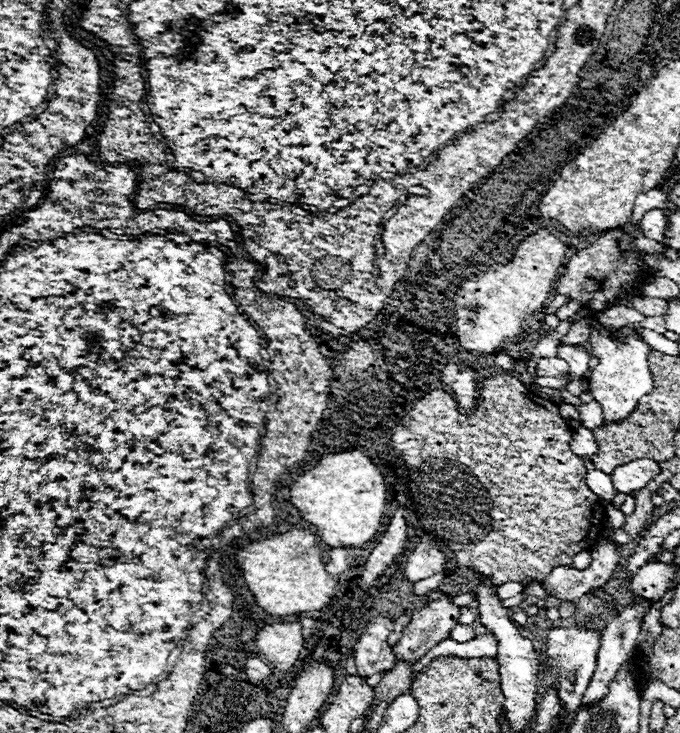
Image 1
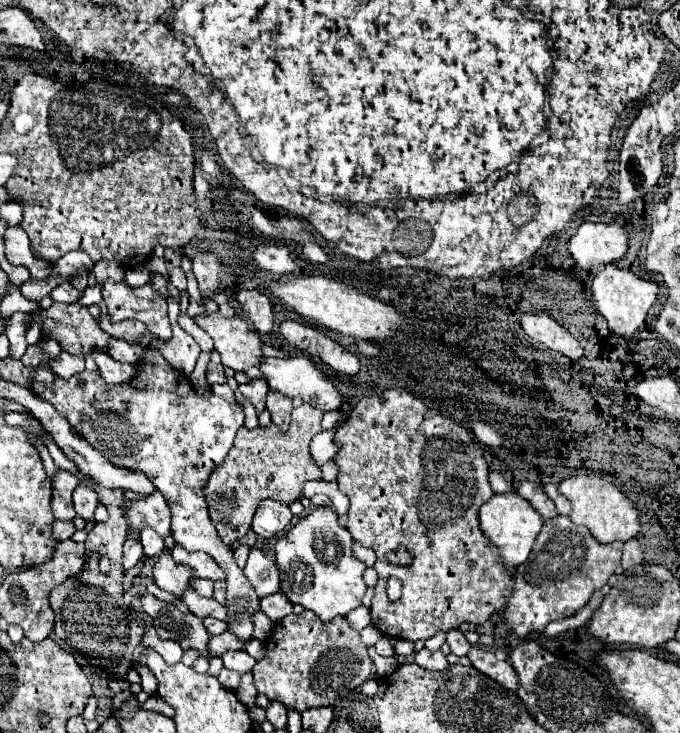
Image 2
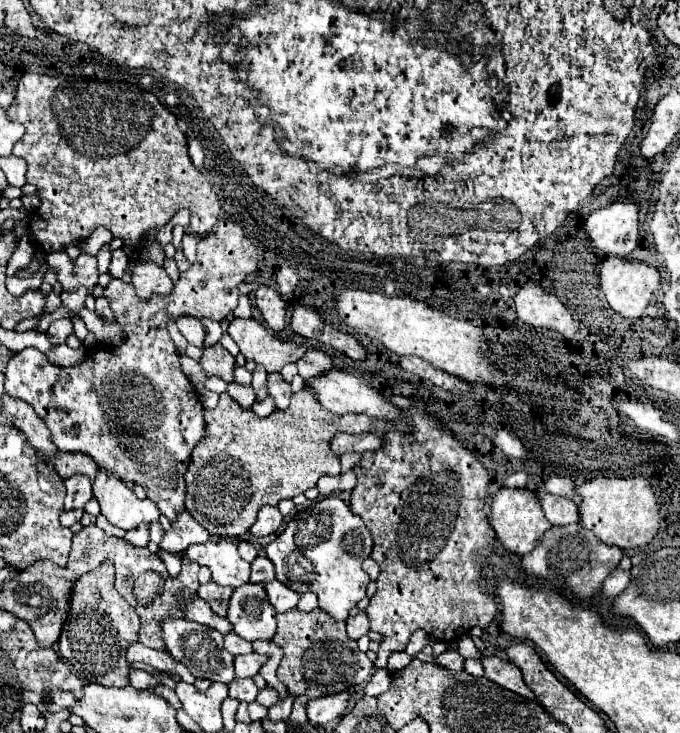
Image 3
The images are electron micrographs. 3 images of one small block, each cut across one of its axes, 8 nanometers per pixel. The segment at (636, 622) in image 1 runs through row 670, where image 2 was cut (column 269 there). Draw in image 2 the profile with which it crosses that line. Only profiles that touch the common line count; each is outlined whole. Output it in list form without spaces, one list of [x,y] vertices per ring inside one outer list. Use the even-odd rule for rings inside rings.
[[[274,592],[274,594],[260,600],[260,610],[268,618],[278,622],[278,620],[282,620],[284,616],[288,616],[292,612],[292,604],[290,604],[290,600],[286,598],[284,592]]]

